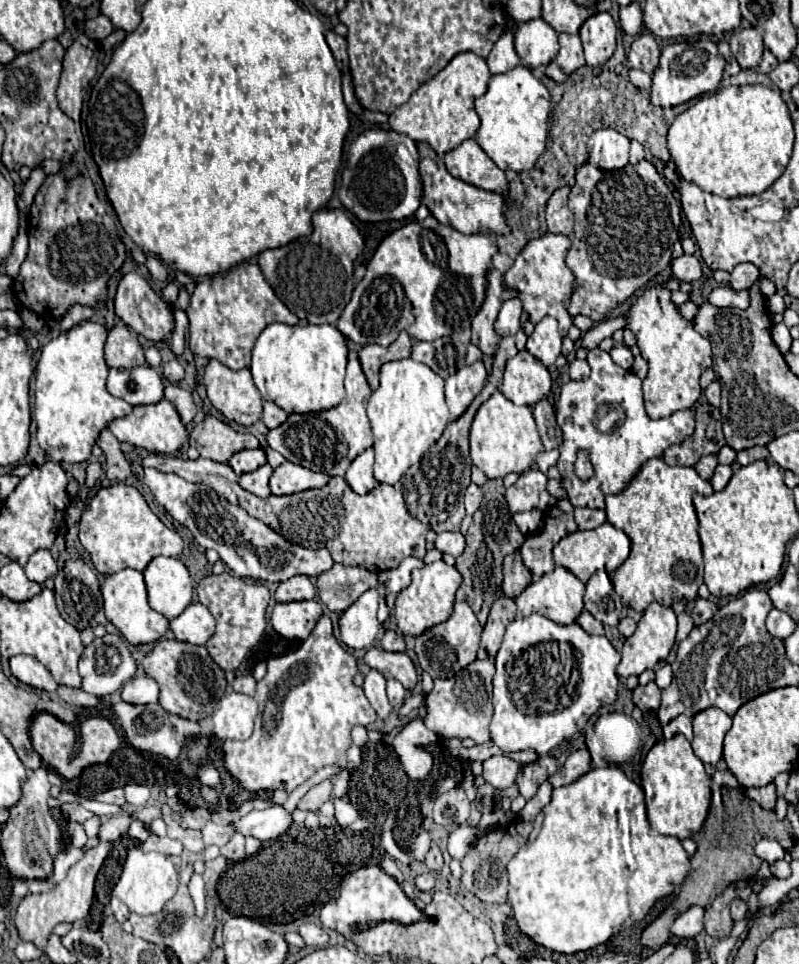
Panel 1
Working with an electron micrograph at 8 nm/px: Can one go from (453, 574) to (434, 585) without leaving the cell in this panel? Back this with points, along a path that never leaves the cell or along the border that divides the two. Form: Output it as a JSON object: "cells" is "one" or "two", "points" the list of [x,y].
{"cells":"one","points":[[444,580]]}

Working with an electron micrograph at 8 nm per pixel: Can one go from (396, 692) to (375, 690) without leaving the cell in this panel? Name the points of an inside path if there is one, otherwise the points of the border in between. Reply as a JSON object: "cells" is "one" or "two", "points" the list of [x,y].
{"cells":"two","points":[[386,680],[387,697],[389,698],[391,705],[393,706],[393,710]]}

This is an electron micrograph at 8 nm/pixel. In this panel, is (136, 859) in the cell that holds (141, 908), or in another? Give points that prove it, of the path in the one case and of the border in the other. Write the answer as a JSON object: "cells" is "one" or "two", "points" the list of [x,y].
{"cells":"one","points":[[138,884]]}

